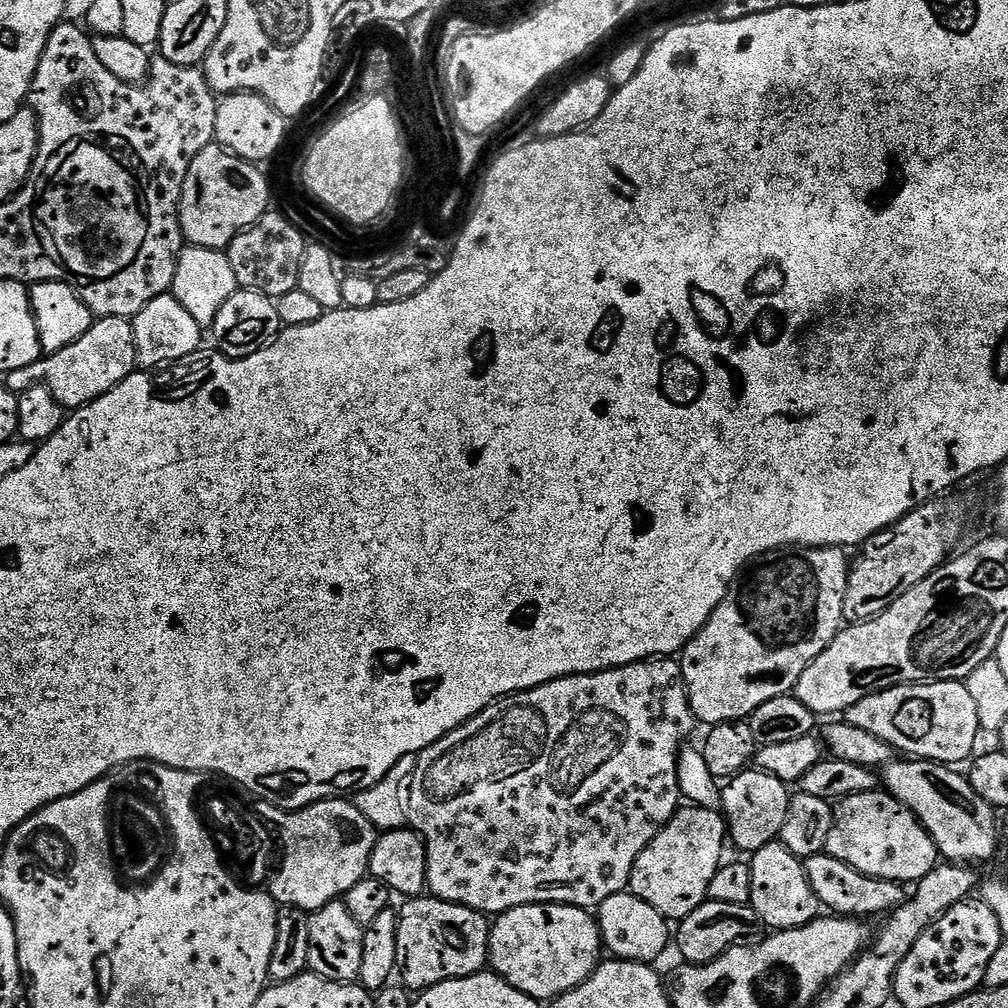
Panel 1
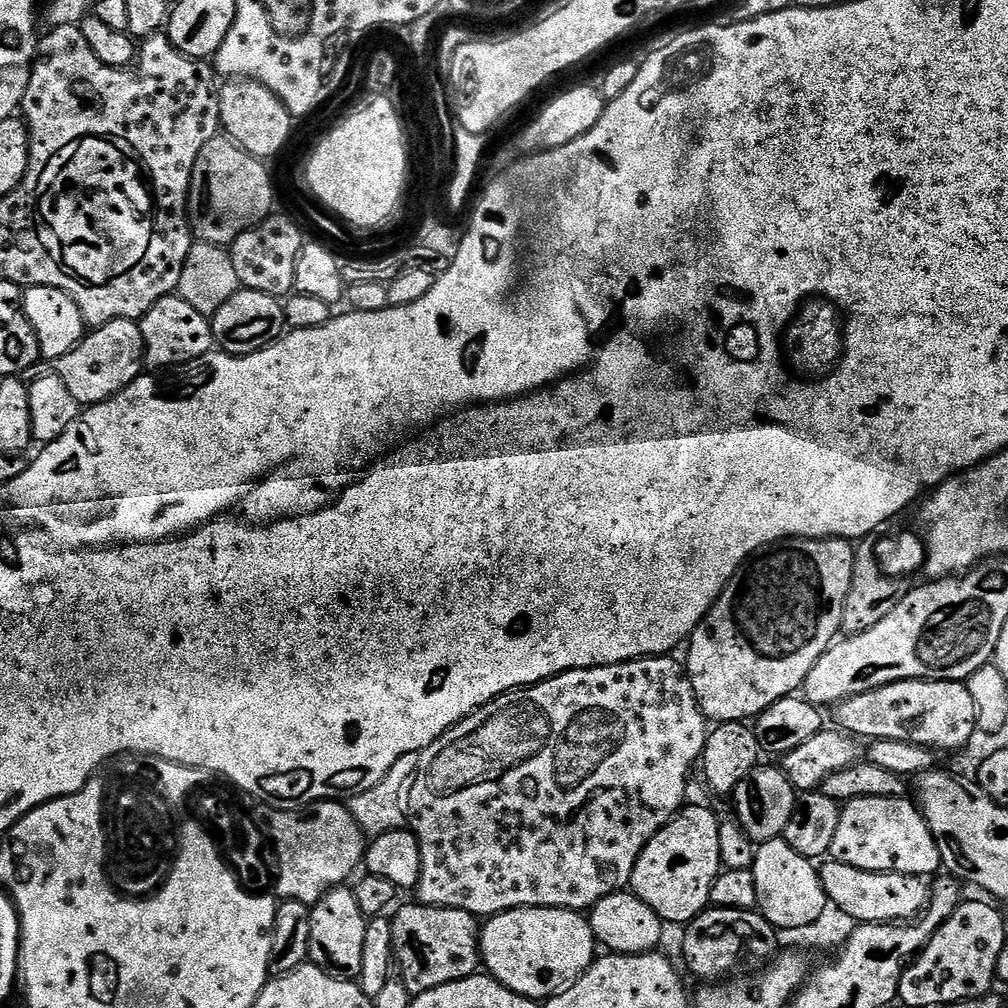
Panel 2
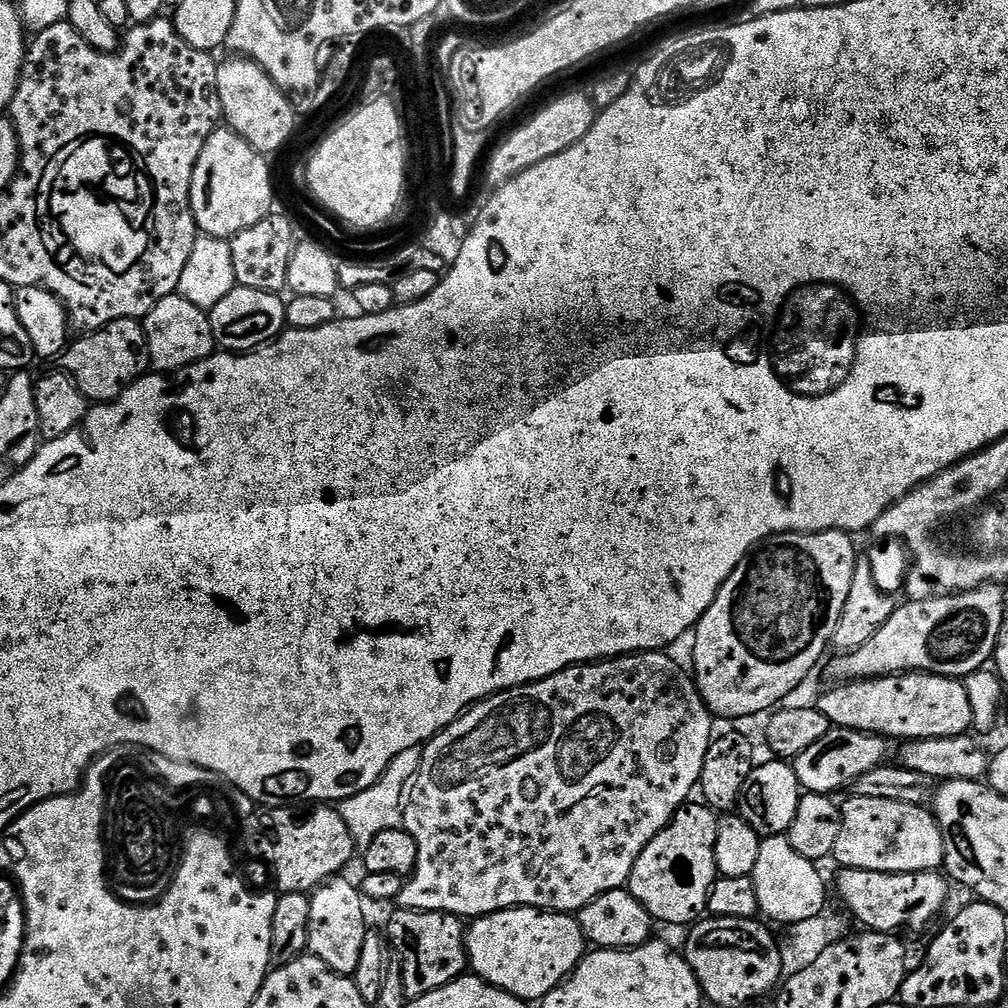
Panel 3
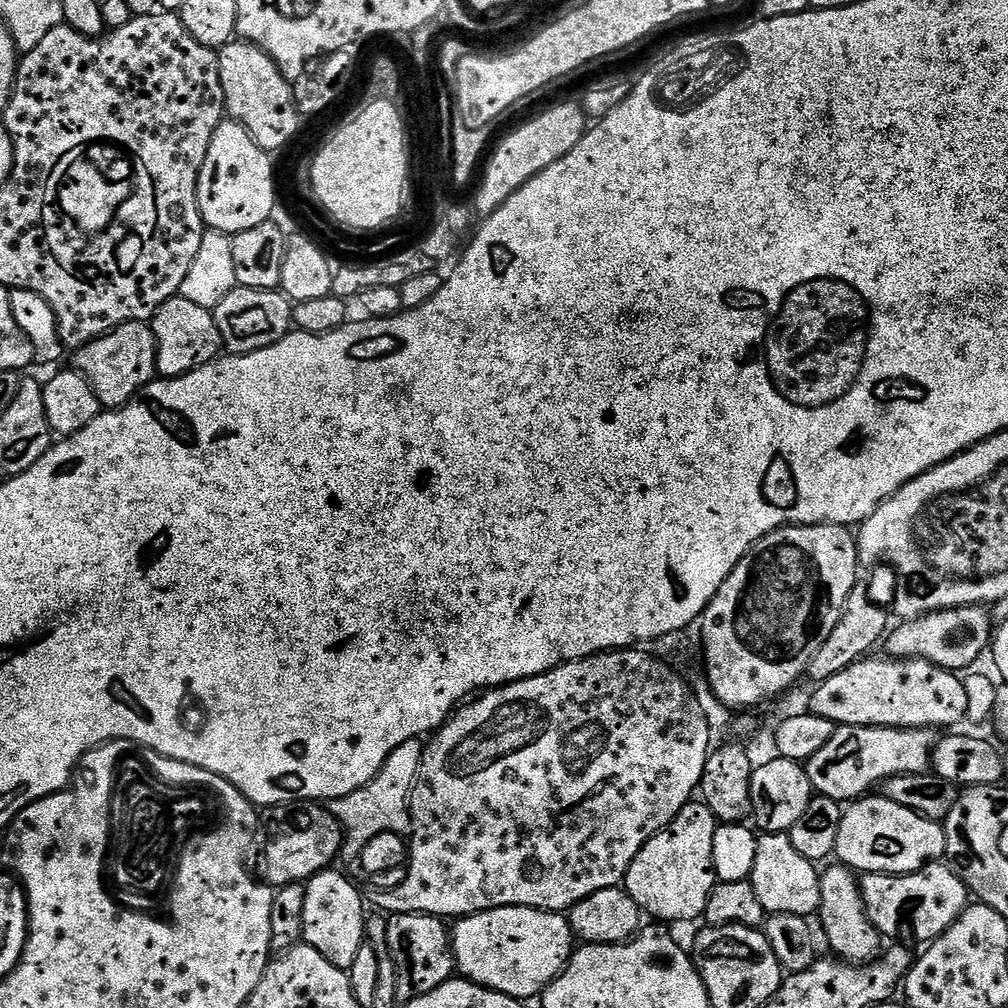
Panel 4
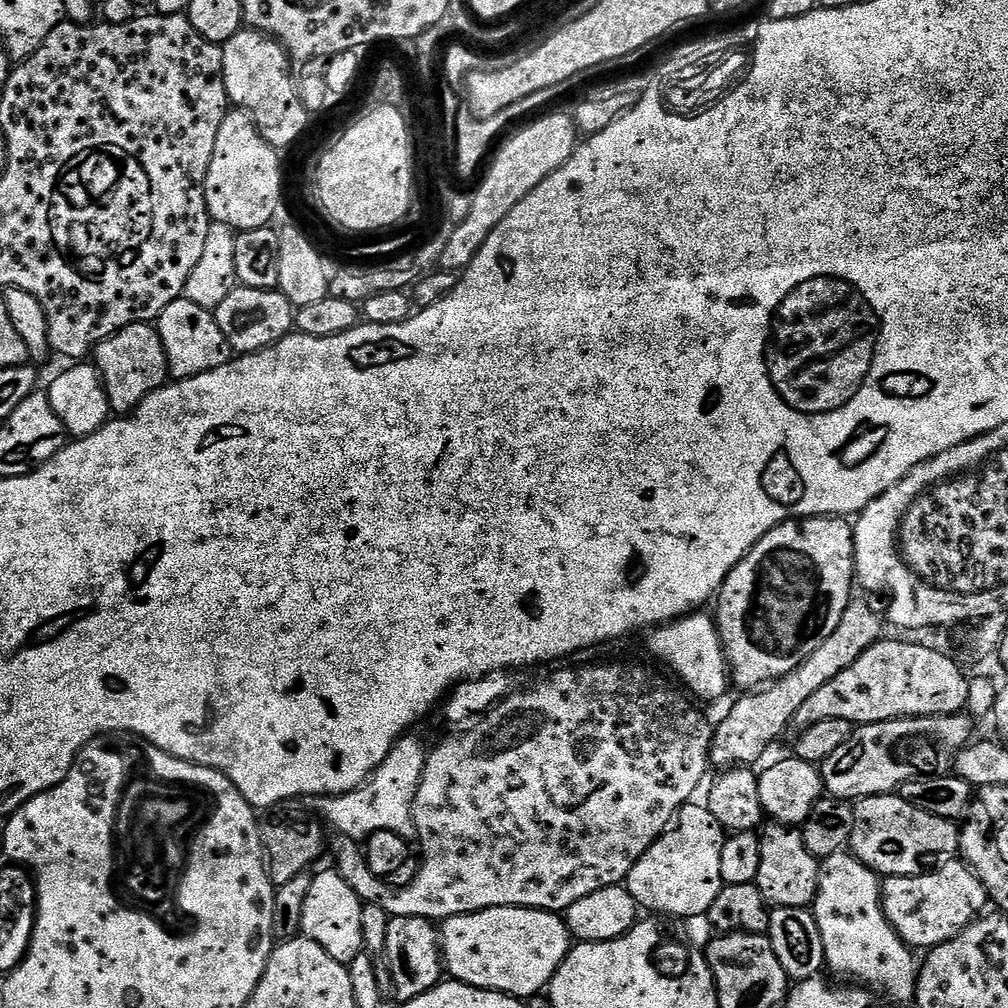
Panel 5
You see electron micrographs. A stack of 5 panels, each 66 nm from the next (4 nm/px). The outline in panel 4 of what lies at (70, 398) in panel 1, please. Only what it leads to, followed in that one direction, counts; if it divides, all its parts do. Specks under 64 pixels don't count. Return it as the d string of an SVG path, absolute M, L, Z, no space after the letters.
M142 320L126 322L115 328L113 332L99 336L97 340L90 341L86 346L75 349L74 356L76 356L75 371L83 374L90 382L90 390L94 390L94 394L98 394L98 402L101 409L104 410L126 406L158 376L156 371L156 339L152 333L151 323Z

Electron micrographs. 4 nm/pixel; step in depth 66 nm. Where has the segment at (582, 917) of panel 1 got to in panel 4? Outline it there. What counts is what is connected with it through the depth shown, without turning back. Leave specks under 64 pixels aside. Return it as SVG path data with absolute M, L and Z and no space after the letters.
M495 908L457 919L455 924L450 935L459 975L484 988L514 996L521 1002L527 1002L531 996L539 997L563 972L574 951L572 926L568 923L567 915L558 912L543 912L540 908Z

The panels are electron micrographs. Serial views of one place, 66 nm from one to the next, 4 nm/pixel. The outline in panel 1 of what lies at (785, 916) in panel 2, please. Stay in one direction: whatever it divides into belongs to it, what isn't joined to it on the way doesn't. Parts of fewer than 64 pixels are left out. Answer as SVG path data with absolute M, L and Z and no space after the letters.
M773 842L762 846L762 850L751 853L750 867L750 907L756 911L765 929L785 932L806 926L821 915L822 905L806 878L804 861L799 856L790 854L784 844Z

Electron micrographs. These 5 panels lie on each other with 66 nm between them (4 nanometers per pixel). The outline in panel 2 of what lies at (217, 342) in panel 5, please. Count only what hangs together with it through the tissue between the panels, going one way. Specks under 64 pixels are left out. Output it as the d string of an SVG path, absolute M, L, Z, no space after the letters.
M179 294L164 296L154 302L154 306L150 306L148 313L140 317L138 323L144 339L144 362L149 369L172 370L213 351L214 341L209 317L194 310L194 306L190 306L190 302L183 300Z

